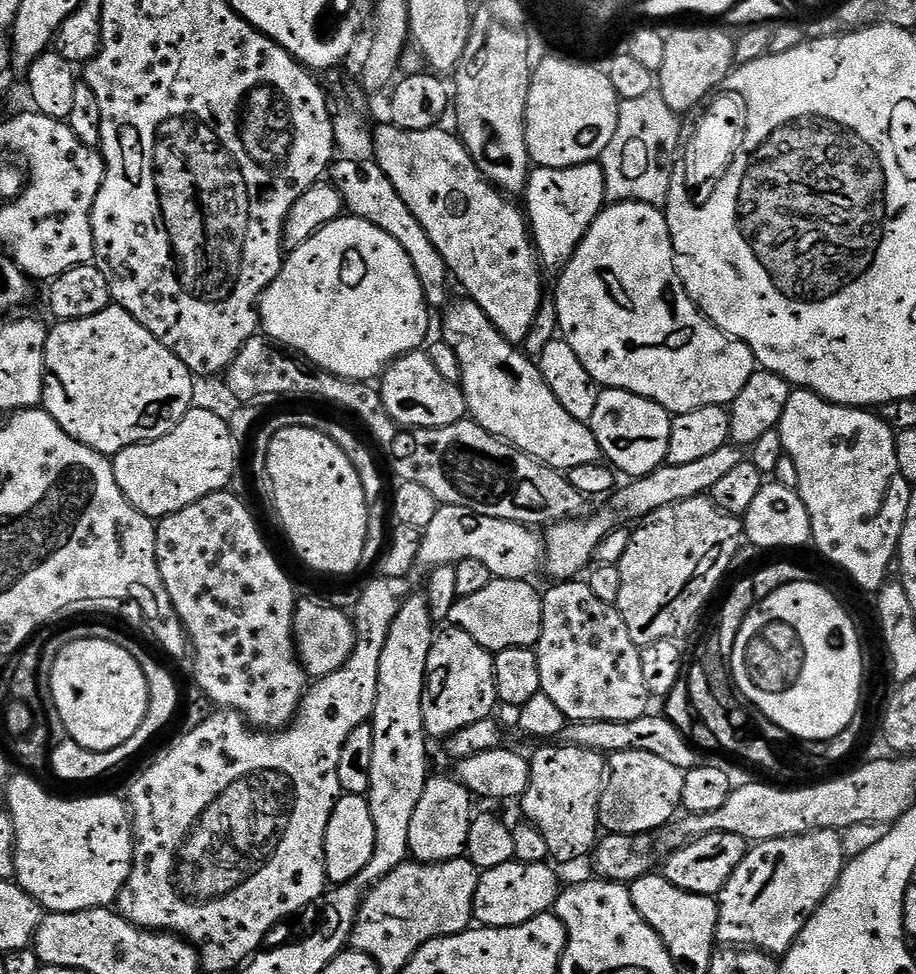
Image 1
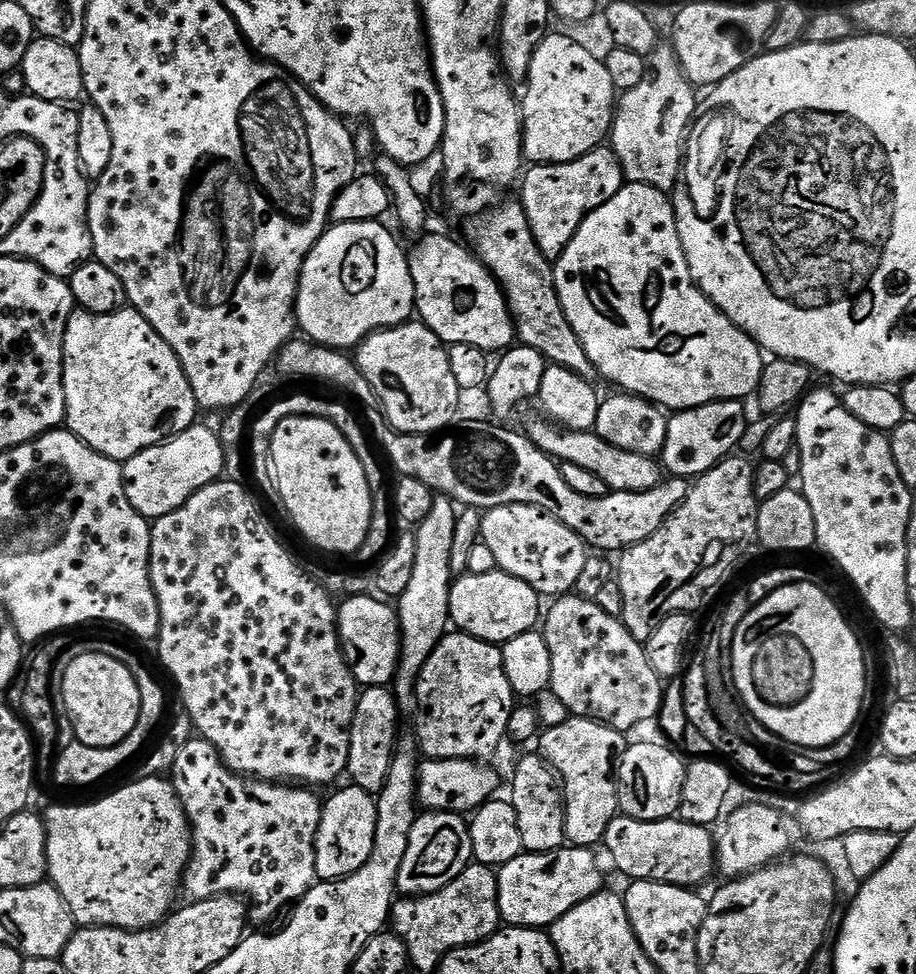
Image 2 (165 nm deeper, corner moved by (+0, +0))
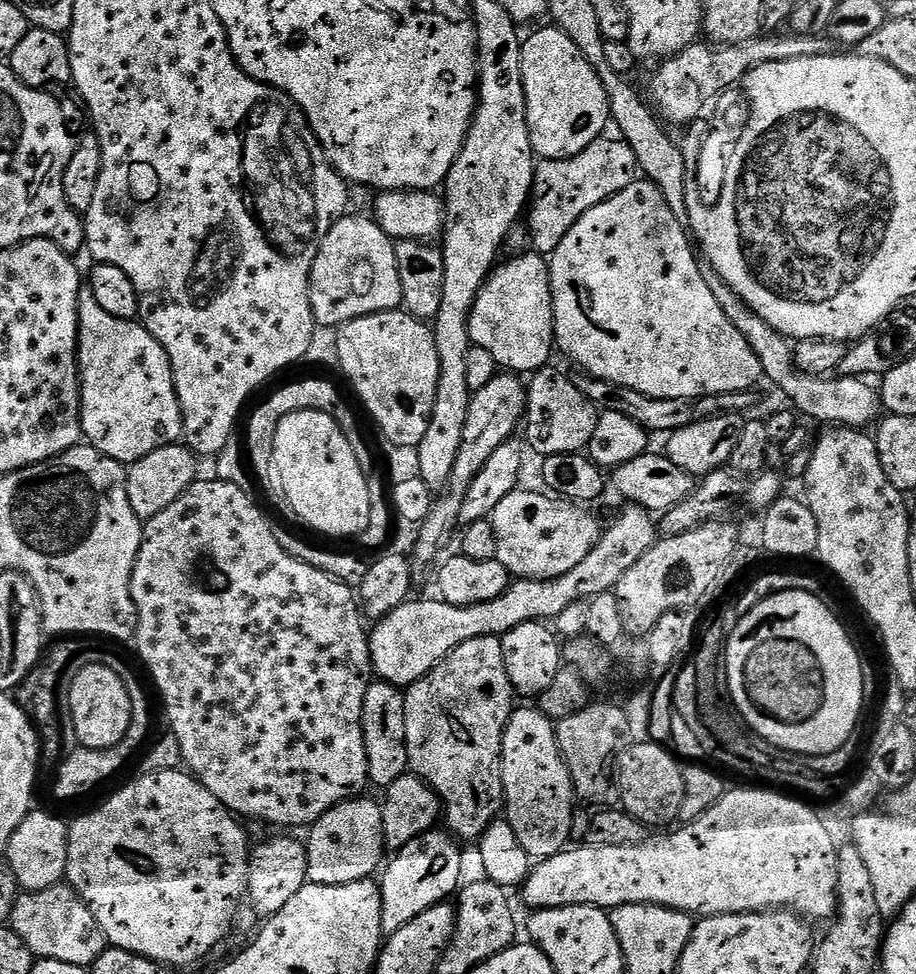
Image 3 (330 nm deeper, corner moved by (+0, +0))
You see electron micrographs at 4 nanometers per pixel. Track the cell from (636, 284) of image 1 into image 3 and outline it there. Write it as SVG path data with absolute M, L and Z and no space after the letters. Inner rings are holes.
M647 178L637 179L636 183L626 186L626 190L614 194L606 202L602 202L598 206L591 208L586 214L582 214L582 218L578 218L578 222L566 234L566 238L562 238L562 242L550 256L550 267L552 269L552 309L556 315L556 344L558 345L559 351L561 348L561 350L564 351L578 367L580 367L580 370L583 370L589 376L593 376L595 380L605 380L611 384L617 384L618 386L630 386L634 390L642 390L642 394L650 394L654 398L694 398L697 400L700 396L713 396L714 394L726 394L727 392L747 392L755 389L755 384L762 380L760 361L755 356L754 350L751 349L750 343L748 343L746 338L744 338L739 332L738 327L734 326L729 318L726 318L725 311L718 306L718 301L714 298L713 291L707 286L706 278L704 276L706 273L705 269L700 269L700 264L696 261L695 254L692 253L691 243L693 244L693 241L690 239L685 225L680 224L678 218L676 218L671 212L670 206L667 205L666 198L652 181Z

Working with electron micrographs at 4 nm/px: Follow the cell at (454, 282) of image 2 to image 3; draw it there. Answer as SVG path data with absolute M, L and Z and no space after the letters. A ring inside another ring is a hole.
M528 250L517 260L497 263L474 302L468 325L473 345L490 350L501 369L512 374L531 374L549 367L548 359L556 344L549 261L541 253Z

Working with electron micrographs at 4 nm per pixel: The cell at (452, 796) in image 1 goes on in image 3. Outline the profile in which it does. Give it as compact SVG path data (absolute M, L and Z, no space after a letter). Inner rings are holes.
M433 830L423 832L405 847L395 853L392 861L387 861L383 869L384 880L379 881L382 894L382 926L385 933L402 930L406 922L414 922L418 914L430 910L435 904L445 903L448 895L461 887L460 871L464 860L460 857L461 845L447 831Z

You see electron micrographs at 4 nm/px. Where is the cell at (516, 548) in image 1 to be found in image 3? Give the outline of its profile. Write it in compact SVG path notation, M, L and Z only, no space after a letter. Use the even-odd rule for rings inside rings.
M524 491L506 494L506 498L502 498L502 502L498 502L498 506L492 511L490 519L498 538L496 561L506 566L509 574L521 580L557 580L562 574L574 570L574 566L586 559L590 550L594 550L594 546L600 543L602 524L600 528L595 514L587 507L570 500L553 498L543 491Z

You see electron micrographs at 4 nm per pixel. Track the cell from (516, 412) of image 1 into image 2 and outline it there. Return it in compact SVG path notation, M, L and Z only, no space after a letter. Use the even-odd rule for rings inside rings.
M539 418L526 429L526 435L537 448L557 462L582 466L582 470L590 470L590 474L598 474L602 482L606 482L609 490L614 492L646 492L654 490L662 479L662 464L659 459L634 454L614 446L591 432L569 432L547 419Z

